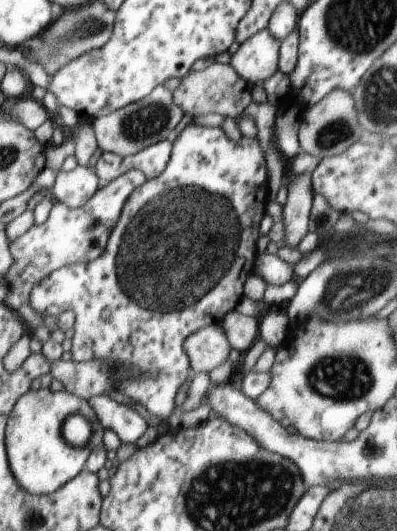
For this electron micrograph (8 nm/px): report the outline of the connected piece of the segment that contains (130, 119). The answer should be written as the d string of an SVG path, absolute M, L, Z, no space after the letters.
M162 85L155 87L142 100L127 104L118 111L93 119L89 131L93 133L101 152L112 152L120 157L136 154L155 142L174 136L174 127L182 118L182 109L172 102L172 92Z

